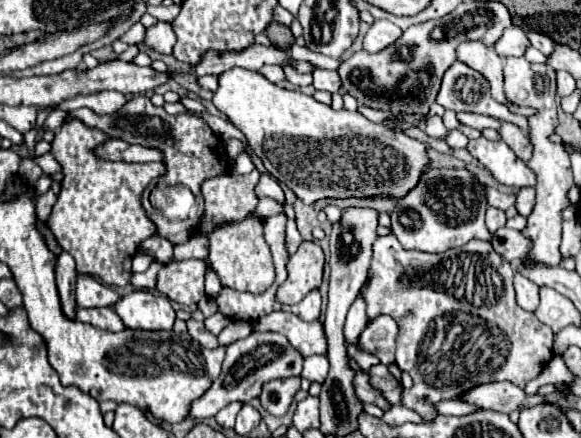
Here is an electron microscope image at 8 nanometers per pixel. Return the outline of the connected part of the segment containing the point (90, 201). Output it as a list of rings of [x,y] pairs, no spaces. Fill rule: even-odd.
[[[71,120],[71,124],[63,124],[51,142],[51,154],[63,166],[63,182],[57,202],[51,208],[49,216],[49,230],[53,232],[61,250],[73,256],[77,274],[87,274],[103,280],[105,284],[113,286],[127,286],[131,278],[131,260],[137,252],[137,244],[155,234],[155,226],[147,220],[147,214],[141,208],[141,192],[143,188],[157,176],[165,172],[163,162],[149,162],[149,164],[127,164],[127,162],[105,162],[95,158],[91,152],[97,144],[109,140],[103,132],[91,132],[91,128],[83,128],[79,120]]]

